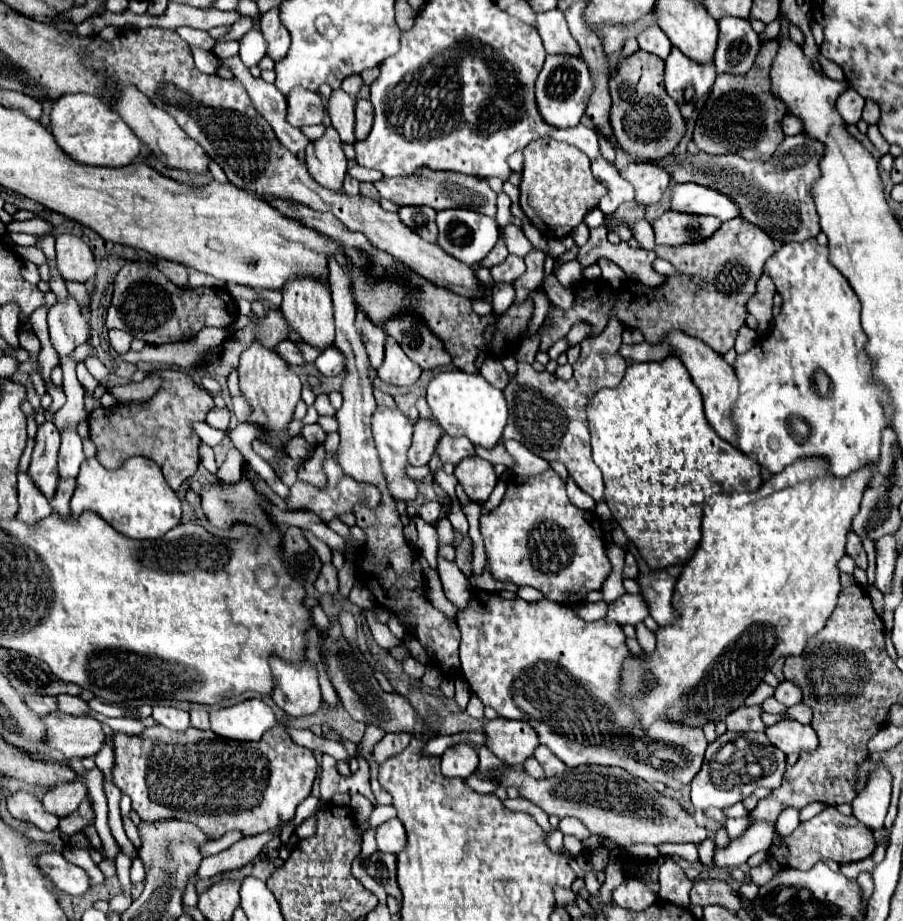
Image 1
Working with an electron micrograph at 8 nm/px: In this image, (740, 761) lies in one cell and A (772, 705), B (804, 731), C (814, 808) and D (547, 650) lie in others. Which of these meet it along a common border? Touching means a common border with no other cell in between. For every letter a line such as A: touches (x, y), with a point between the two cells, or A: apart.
A: apart
B: touches (774, 744)
C: apart
D: touches (702, 764)

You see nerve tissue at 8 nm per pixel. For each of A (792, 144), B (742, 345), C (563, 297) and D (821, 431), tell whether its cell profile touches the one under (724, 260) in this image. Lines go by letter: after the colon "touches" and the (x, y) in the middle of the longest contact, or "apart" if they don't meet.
A: touches (759, 227)
B: touches (736, 333)
C: touches (572, 305)
D: touches (768, 259)

